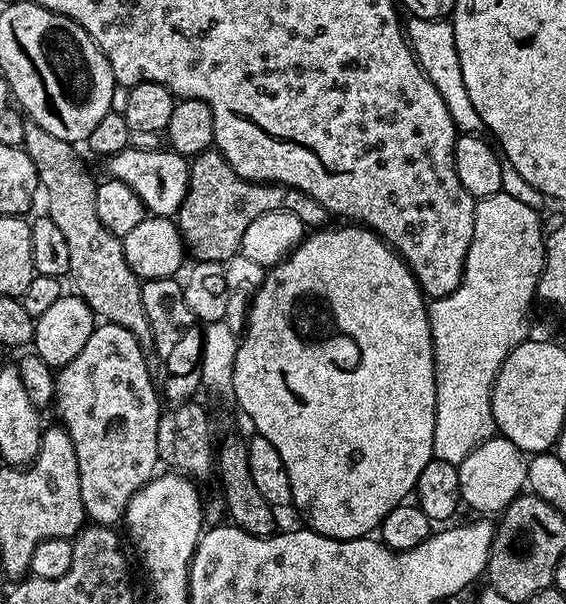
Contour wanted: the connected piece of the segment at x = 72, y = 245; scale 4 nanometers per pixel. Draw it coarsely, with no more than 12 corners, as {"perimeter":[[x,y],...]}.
{"perimeter":[[25,121],[46,217],[97,319],[153,349],[141,279],[98,220],[77,147]]}

